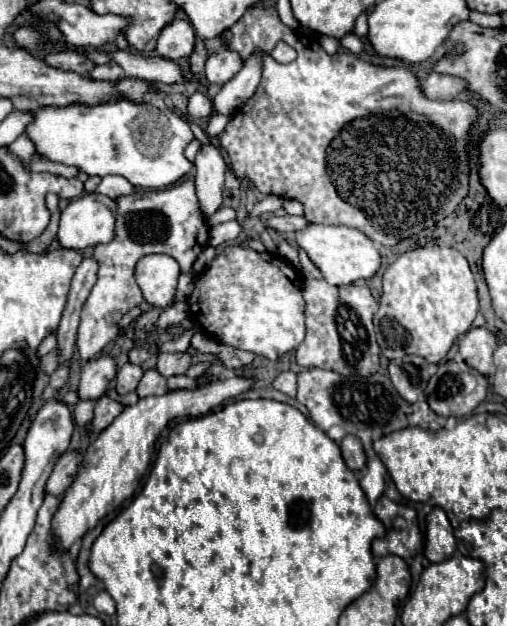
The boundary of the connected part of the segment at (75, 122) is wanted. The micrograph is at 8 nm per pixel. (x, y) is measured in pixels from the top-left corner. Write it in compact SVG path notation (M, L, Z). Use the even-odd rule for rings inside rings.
M126 98L98 106L42 106L34 110L34 122L26 126L26 136L50 162L78 166L88 176L118 174L144 190L166 188L192 168L184 158L184 148L194 140L190 126L168 108L164 112Z

